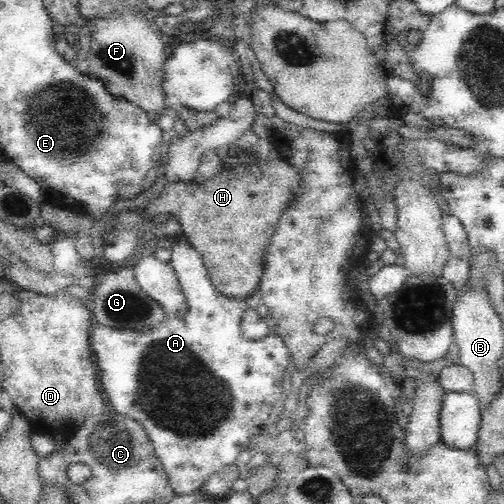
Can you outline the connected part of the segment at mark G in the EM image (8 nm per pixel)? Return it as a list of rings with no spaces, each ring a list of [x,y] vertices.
[[[131,263],[123,264],[123,268],[116,272],[106,272],[97,276],[96,289],[91,290],[92,322],[95,326],[109,326],[112,328],[129,328],[145,331],[164,322],[166,313],[164,308],[150,298],[138,285]]]

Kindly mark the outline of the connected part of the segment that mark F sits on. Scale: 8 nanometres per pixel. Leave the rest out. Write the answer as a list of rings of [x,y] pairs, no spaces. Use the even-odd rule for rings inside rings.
[[[120,7],[108,18],[87,19],[85,24],[91,36],[85,58],[88,76],[104,83],[106,90],[116,98],[124,98],[147,113],[160,116],[168,108],[163,85],[164,64],[167,64],[166,46],[151,18]]]

